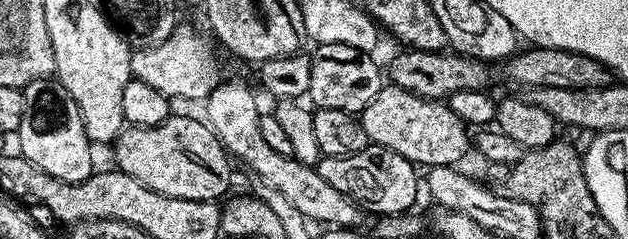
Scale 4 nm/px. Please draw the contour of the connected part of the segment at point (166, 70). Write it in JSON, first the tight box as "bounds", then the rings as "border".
{"bounds":[131,25,221,100],"border":[[[176,25],[174,32],[156,46],[132,49],[131,77],[141,80],[141,84],[149,84],[157,92],[161,92],[168,100],[175,98],[206,99],[207,95],[219,85],[221,75],[219,66],[211,59],[207,51],[207,42],[191,26]]]}

